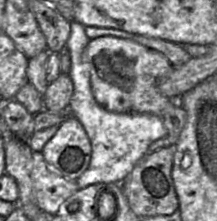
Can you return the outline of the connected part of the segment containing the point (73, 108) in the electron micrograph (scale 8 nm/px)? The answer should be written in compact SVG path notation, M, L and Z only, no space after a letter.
M76 21L71 22L71 33L65 50L71 57L69 76L73 81L74 92L68 111L82 123L92 145L89 167L76 180L79 189L99 183L122 183L135 165L150 152L151 144L168 134L162 116L111 112L100 105L93 95L90 73L87 65L83 63L82 53L91 39L102 36L120 38L120 33L122 30L119 29L83 26Z

